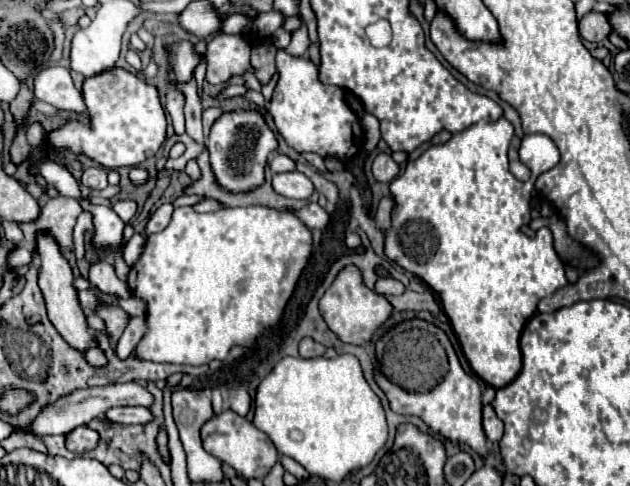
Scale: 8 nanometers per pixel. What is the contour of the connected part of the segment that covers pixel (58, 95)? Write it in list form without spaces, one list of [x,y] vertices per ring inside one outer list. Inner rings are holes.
[[[59,66],[43,68],[35,76],[33,92],[35,92],[37,100],[43,100],[59,110],[89,116],[83,94],[81,94],[81,90],[75,88],[75,84],[69,76],[69,70],[65,70],[65,68],[59,68]]]

